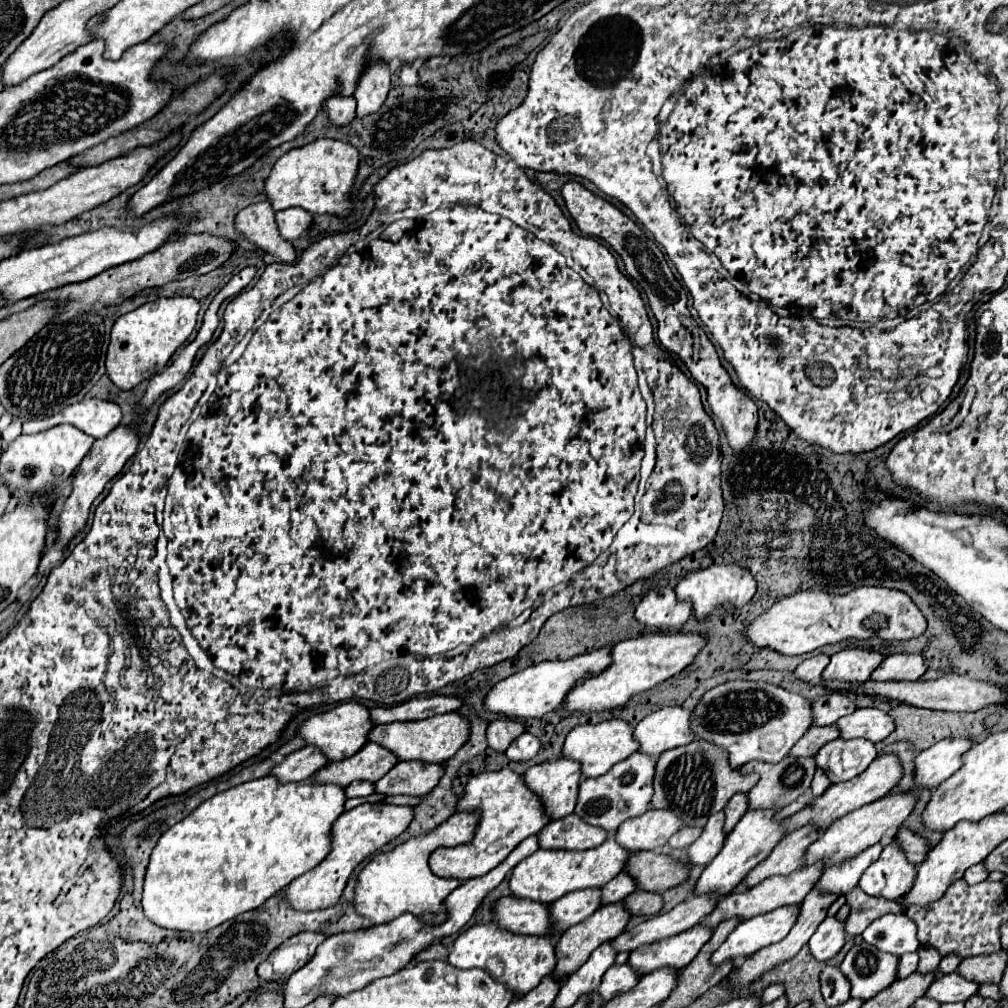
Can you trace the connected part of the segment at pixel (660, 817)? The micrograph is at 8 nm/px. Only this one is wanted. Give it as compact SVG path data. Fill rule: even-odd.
M648 809L636 819L628 819L616 831L616 843L626 851L658 849L682 827L680 819L666 809Z

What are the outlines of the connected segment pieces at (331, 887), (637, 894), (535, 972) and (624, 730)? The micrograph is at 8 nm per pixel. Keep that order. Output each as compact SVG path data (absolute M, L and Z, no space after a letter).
M362 803L350 811L344 811L338 821L332 825L332 849L328 857L316 865L310 873L298 877L286 885L284 901L296 911L318 911L334 907L352 875L352 871L370 855L380 851L386 843L396 839L412 821L412 807L388 805L388 803Z
M634 891L628 897L624 897L624 907L630 915L654 915L662 907L662 897L660 893Z
M496 923L486 925L474 925L466 931L462 931L450 951L448 963L460 969L472 969L486 967L486 961L498 957L504 963L504 985L514 995L526 995L530 989L534 989L546 975L552 973L556 965L554 957L554 945L544 935L514 935L510 931L500 929Z
M608 719L608 721L600 721L596 725L574 727L564 741L562 757L578 761L582 777L586 779L586 777L600 777L600 775L608 773L616 763L630 757L636 749L638 749L638 743L632 739L632 727L628 727L626 721L622 721L622 719Z

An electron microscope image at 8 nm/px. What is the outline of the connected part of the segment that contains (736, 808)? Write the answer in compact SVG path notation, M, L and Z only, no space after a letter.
M736 793L728 805L724 807L726 813L726 823L724 823L724 833L730 833L734 825L742 819L742 815L748 811L748 797L744 793Z

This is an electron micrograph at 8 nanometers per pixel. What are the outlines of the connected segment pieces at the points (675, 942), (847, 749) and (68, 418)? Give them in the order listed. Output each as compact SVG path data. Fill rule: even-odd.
M696 925L684 933L678 933L668 939L636 949L628 957L628 965L638 975L648 975L664 967L672 967L680 971L698 955L698 949L710 939L710 935L712 935L712 929Z
M834 739L826 743L814 759L832 783L840 783L860 775L876 757L878 751L868 739Z
M86 399L62 409L60 413L48 419L34 419L24 423L22 433L40 433L50 427L70 423L80 431L92 435L94 439L100 439L106 437L112 429L116 429L120 425L120 419L122 419L120 405L102 399Z

